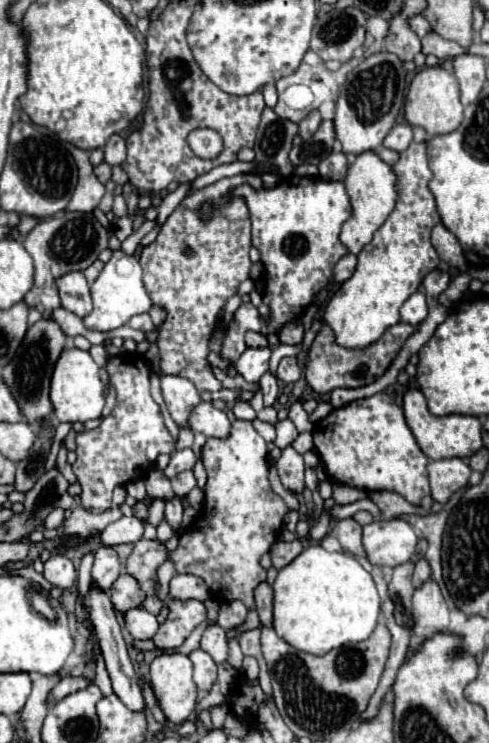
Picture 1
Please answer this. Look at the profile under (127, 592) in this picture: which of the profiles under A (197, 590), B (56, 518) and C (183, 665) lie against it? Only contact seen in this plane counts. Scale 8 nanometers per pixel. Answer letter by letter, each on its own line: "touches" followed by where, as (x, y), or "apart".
A: apart
B: apart
C: apart

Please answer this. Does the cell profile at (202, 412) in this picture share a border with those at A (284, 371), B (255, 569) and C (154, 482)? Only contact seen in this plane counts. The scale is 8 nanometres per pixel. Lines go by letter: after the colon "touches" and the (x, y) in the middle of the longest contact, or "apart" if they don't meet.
A: apart
B: touches (223, 436)
C: apart

